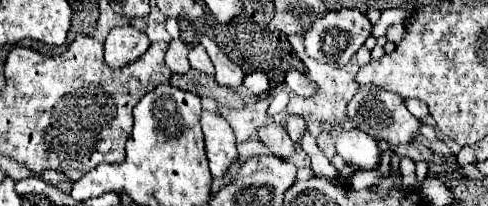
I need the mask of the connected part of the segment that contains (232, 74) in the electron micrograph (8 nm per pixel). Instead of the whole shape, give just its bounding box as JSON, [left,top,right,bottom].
[199,36,243,86]

